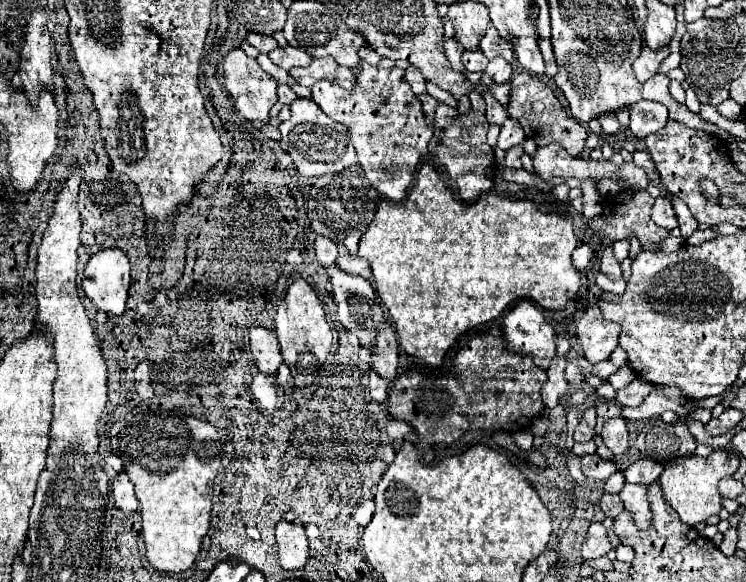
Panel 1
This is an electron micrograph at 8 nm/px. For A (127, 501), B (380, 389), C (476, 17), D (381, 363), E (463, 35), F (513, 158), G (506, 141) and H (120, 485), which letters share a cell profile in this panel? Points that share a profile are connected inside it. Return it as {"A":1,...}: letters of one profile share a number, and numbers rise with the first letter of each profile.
{"A":1,"B":2,"C":3,"D":4,"E":3,"F":5,"G":6,"H":1}

